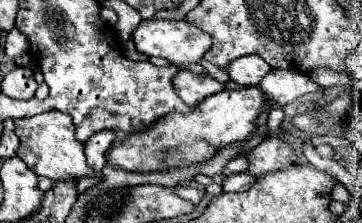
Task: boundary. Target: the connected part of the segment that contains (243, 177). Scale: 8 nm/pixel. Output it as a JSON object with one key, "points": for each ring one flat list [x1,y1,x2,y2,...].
{"points":[[239,172,239,174,227,176,227,180,223,182,223,192,243,192,243,190,249,190,255,182,257,182,257,176,249,172]]}

